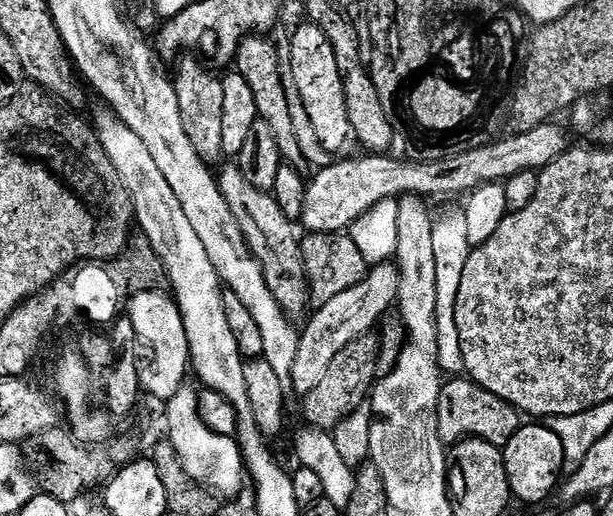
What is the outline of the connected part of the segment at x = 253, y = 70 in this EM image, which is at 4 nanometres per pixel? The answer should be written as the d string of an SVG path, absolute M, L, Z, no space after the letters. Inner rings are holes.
M256 33L245 36L236 52L234 71L235 74L242 76L253 90L257 116L264 119L276 135L283 162L300 169L305 166L304 154L298 145L298 137L294 137L294 121L290 117L290 101L284 88L286 75L285 72L284 75L280 72L282 55L281 52L279 55L277 47L267 39L267 36Z

